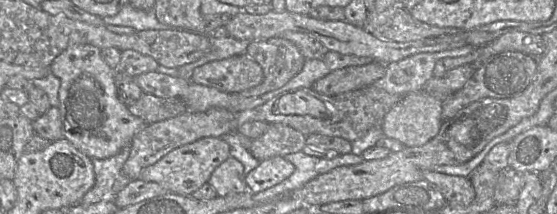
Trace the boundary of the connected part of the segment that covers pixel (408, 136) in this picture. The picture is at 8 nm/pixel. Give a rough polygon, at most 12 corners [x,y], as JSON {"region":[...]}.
{"region":[[421,90],[385,115],[383,134],[405,147],[433,139],[443,102]]}

